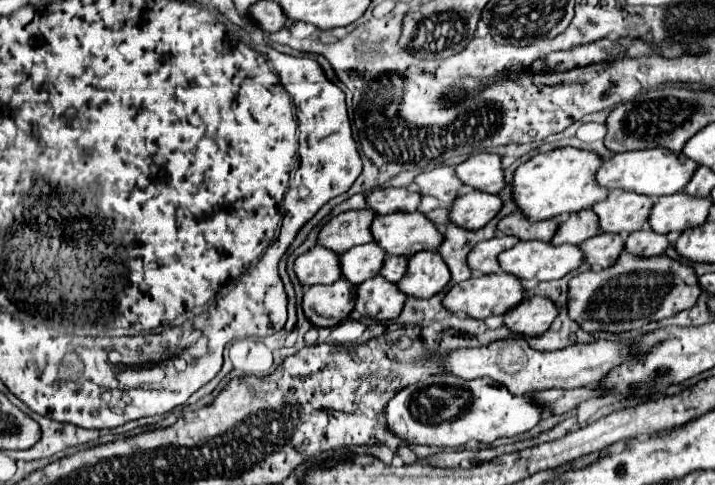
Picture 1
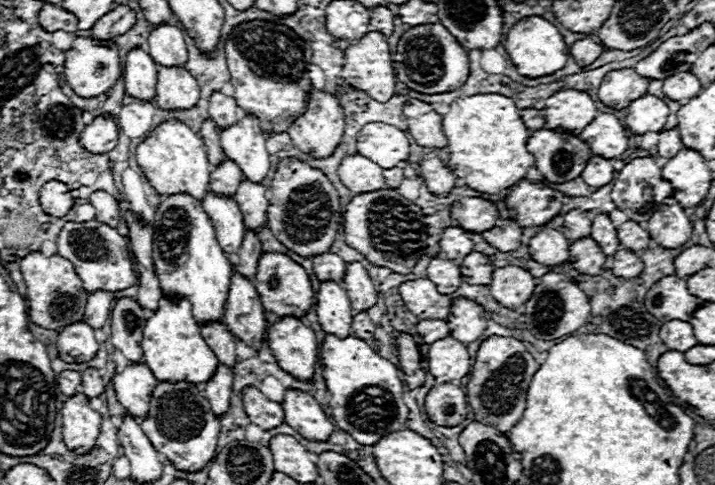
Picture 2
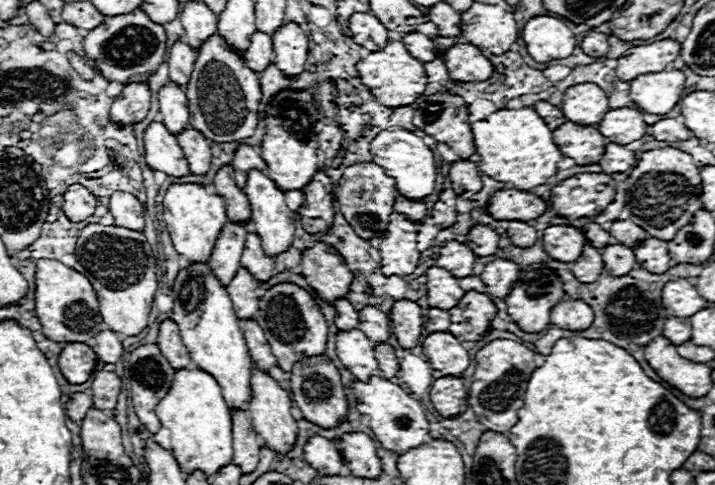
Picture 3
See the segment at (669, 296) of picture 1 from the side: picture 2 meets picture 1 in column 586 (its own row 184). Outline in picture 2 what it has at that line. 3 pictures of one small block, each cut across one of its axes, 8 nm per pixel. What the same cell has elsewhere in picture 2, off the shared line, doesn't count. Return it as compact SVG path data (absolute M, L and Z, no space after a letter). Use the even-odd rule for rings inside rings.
M298 158L280 160L272 180L272 196L266 212L266 226L272 230L276 240L304 258L322 254L324 250L330 250L334 242L340 226L340 216L342 206L338 202L338 192L320 170L300 162Z

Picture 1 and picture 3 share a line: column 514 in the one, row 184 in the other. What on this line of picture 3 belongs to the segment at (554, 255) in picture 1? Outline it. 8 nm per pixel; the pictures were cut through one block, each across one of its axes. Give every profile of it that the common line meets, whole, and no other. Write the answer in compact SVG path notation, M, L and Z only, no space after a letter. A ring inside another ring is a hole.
M250 170L248 172L248 180L244 186L244 192L248 196L250 208L252 208L252 216L250 220L254 222L254 232L260 234L262 238L262 246L266 250L266 254L280 254L284 250L288 250L288 246L294 240L294 222L296 222L296 212L292 212L286 202L284 202L284 194L282 190L260 170Z

